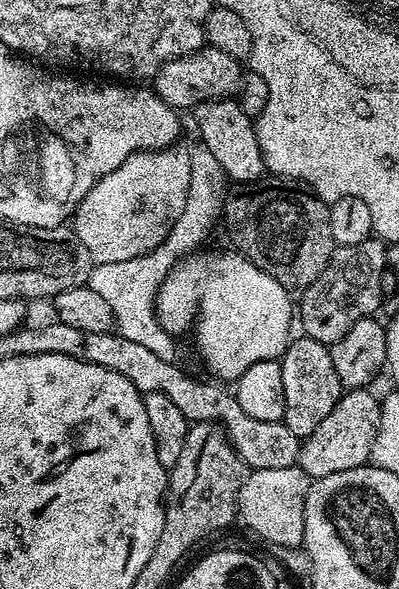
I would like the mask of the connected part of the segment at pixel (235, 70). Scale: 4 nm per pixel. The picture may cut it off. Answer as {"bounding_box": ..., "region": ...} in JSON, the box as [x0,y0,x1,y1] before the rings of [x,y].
{"bounding_box":[153,45,245,109],"region":[[[204,45],[191,55],[182,55],[166,63],[153,77],[153,90],[161,101],[176,109],[194,109],[210,99],[229,99],[238,92],[245,74],[240,60],[221,53],[221,49]]]}

